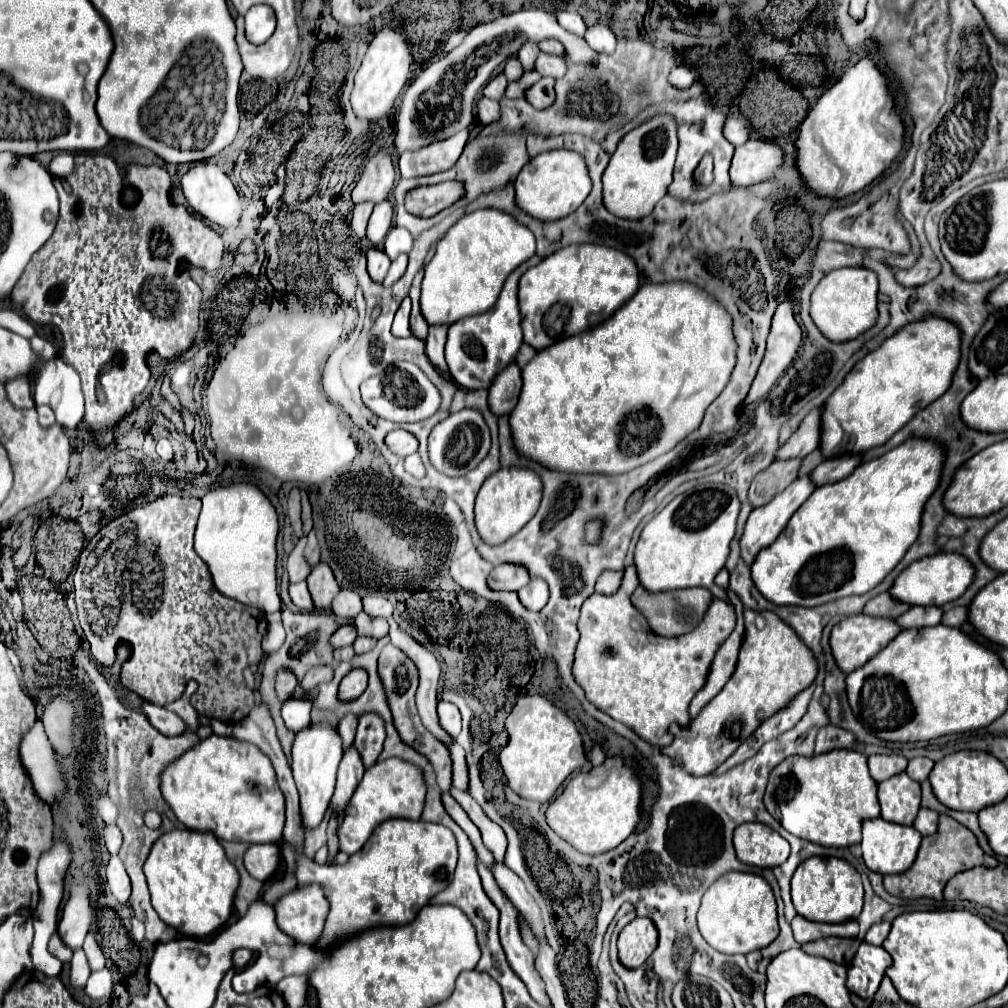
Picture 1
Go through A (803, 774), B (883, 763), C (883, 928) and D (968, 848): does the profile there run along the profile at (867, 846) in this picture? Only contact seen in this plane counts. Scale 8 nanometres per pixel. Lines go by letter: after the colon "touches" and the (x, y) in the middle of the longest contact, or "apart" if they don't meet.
A: touches (862, 824)
B: apart
C: apart
D: touches (912, 862)

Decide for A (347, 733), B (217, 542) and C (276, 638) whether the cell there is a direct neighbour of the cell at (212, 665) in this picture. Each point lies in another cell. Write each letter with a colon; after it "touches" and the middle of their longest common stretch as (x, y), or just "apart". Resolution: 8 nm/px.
A: apart
B: touches (208, 568)
C: touches (261, 645)

